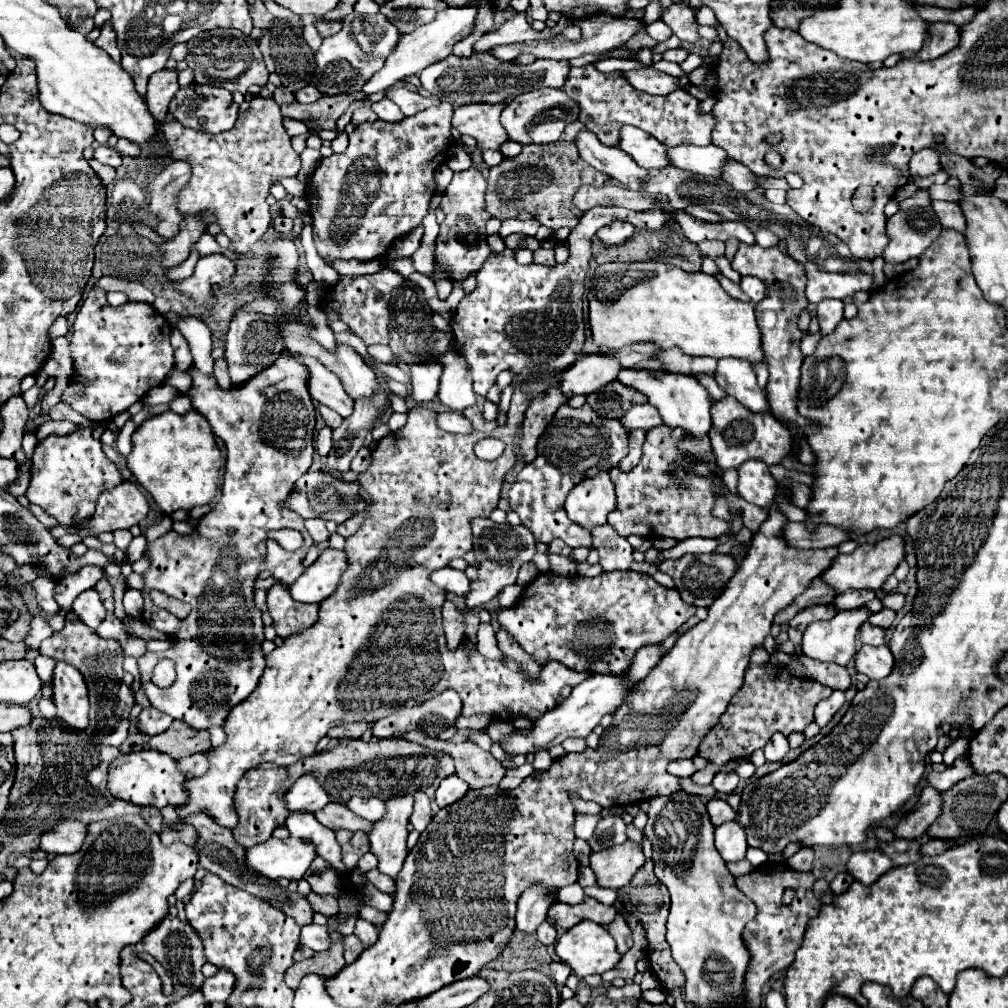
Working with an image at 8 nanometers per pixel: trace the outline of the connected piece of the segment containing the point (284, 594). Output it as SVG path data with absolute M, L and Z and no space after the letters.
M272 586L268 590L268 612L274 620L276 634L288 638L310 628L318 618L318 604L294 602L286 586Z

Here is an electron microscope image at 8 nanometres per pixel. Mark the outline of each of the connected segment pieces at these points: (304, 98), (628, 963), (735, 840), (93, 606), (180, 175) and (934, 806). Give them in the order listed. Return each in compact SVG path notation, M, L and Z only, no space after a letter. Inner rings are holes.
M306 86L306 88L302 88L302 90L294 92L294 94L296 94L298 102L316 102L318 98L322 98L322 94L314 86Z
M628 912L626 922L628 922L628 926L630 926L630 930L632 930L634 946L632 946L632 950L628 950L628 952L622 956L622 960L618 962L618 968L612 968L610 972L606 972L606 974L602 976L602 980L606 980L606 982L610 982L610 980L614 980L614 978L624 978L624 980L634 978L634 974L636 974L636 962L638 962L638 960L644 956L644 952L646 952L646 936L644 936L644 928L642 928L640 920Z
M726 822L716 828L716 850L726 862L742 860L746 856L748 844L746 844L746 832L742 824Z
M94 588L84 590L72 604L72 612L92 630L97 630L100 622L106 618L106 610L100 602L100 596Z
M188 162L168 164L150 184L148 184L148 208L158 218L156 234L164 240L170 240L178 234L182 214L176 208L176 194L190 180Z
M926 786L916 802L916 806L910 810L910 814L906 814L896 826L894 826L894 836L896 838L918 838L922 836L928 826L938 818L942 808L942 794L938 794L932 786Z

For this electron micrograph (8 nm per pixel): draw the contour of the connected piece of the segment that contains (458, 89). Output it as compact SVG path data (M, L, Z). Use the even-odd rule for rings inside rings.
M450 54L446 60L440 60L438 64L426 68L426 72L420 72L420 84L430 94L438 96L442 102L448 102L454 108L458 108L474 102L498 104L502 100L512 100L522 92L546 86L562 88L568 78L568 72L570 64L558 60L536 60L528 66L522 66L518 62L500 62L488 54L474 54L474 58L458 58Z

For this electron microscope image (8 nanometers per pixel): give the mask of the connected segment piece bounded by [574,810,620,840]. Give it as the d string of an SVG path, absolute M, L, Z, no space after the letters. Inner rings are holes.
M604 810L602 816L594 816L594 814L576 814L576 818L574 818L574 834L576 834L576 838L588 840L588 838L594 834L594 828L596 828L596 824L600 822L600 818L604 818L604 816L608 816L608 814L620 816L620 810Z

